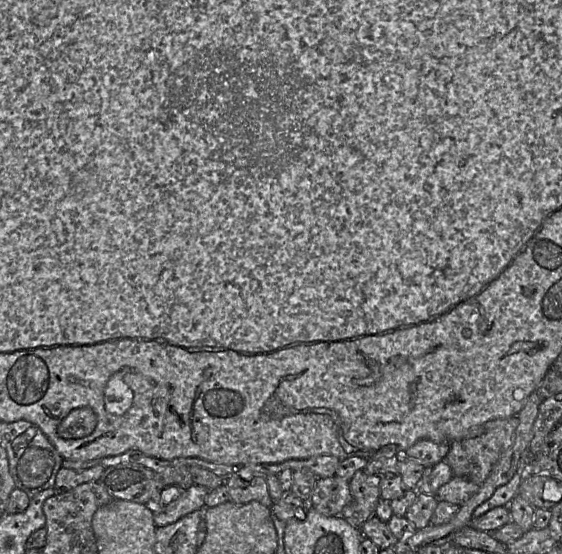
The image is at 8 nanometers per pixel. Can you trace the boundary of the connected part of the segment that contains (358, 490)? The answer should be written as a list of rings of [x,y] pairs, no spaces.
[[[359,470],[349,481],[351,500],[343,508],[340,516],[349,524],[361,529],[371,518],[380,500],[381,478]]]

